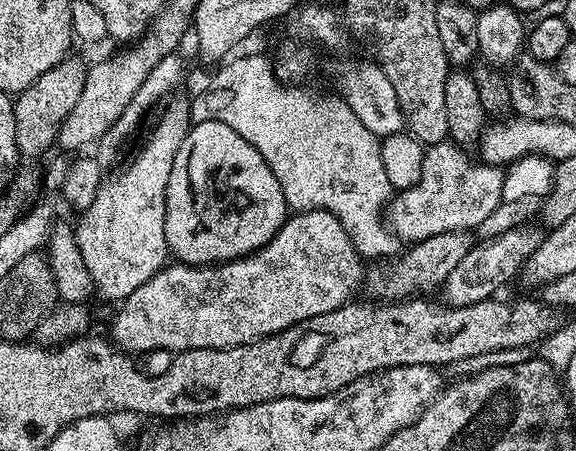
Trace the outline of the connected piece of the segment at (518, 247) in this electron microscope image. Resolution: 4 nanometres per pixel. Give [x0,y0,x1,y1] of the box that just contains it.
[440,226,544,307]

